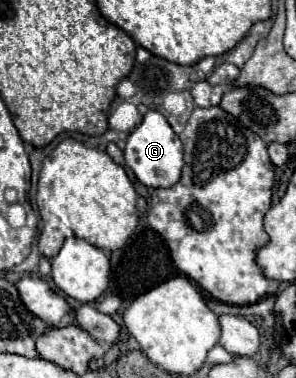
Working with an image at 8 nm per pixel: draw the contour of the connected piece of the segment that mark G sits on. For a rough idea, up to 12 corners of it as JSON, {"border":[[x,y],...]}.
{"border":[[147,111],[123,149],[145,187],[181,177],[183,145],[159,111]]}

